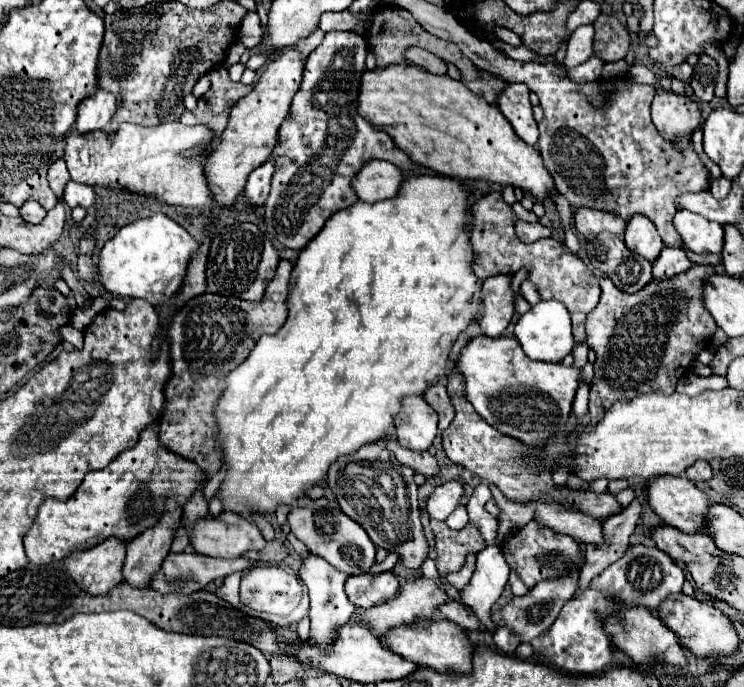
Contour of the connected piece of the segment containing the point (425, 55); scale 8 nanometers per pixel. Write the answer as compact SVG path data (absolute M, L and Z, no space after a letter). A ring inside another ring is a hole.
M408 48L406 58L408 58L408 62L412 62L412 64L416 64L416 66L420 66L432 74L446 74L446 70L448 70L446 60L434 56L432 52L426 52L422 48Z

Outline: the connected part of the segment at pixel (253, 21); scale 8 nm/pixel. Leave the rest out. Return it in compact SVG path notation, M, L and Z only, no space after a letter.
M254 12L246 14L246 20L242 20L242 28L238 28L240 32L240 42L244 46L256 46L262 38L262 30L260 30L260 18Z

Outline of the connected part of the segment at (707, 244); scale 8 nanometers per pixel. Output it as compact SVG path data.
M678 210L674 216L674 228L684 240L684 246L692 252L720 254L724 248L724 228L718 222L706 220L690 210Z

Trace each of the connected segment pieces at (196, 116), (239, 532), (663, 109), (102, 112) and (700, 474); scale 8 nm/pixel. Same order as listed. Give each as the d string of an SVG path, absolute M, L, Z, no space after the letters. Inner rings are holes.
M218 68L218 72L210 72L210 90L198 98L198 106L194 110L186 110L180 118L182 124L206 124L214 128L216 136L226 130L228 116L232 104L244 98L254 84L246 86L242 82L232 82L226 68Z
M206 516L192 528L190 542L198 554L214 558L240 558L248 550L262 550L266 540L258 528L240 518L226 522L224 518Z
M658 88L652 100L652 122L666 138L676 138L690 136L700 126L702 116L690 96Z
M98 90L94 96L86 98L78 106L76 128L78 132L94 132L98 128L108 128L114 112L118 108L118 98L112 92Z
M698 460L696 464L692 464L692 466L686 470L686 478L692 480L692 482L704 482L704 480L710 480L710 478L712 478L712 468L710 468L708 462Z

